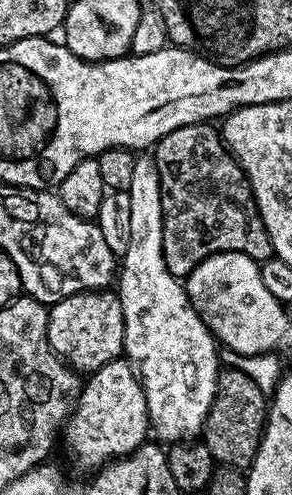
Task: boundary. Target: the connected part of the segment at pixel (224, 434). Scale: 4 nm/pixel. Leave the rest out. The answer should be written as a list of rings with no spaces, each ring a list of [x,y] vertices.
[[[231,368],[221,369],[216,381],[216,399],[208,409],[202,431],[202,443],[209,449],[210,456],[216,464],[224,468],[247,468],[252,465],[264,435],[264,423],[268,421],[269,405],[269,399],[264,392],[258,388],[254,380],[246,376],[246,373]]]

